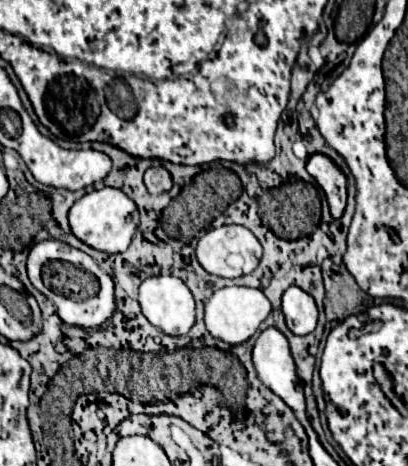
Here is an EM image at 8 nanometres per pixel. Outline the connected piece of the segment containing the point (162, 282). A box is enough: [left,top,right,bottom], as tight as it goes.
[139,276,195,336]

